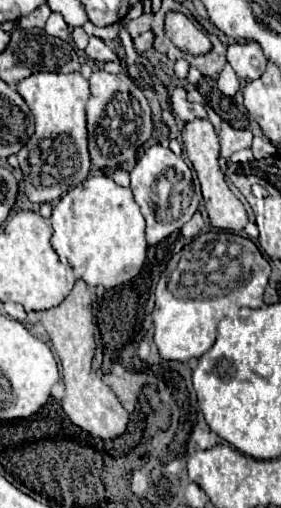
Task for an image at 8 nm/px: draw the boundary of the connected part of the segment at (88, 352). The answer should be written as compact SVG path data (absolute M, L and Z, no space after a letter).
M77 281L73 291L65 297L65 301L53 309L39 311L39 321L45 327L59 359L63 365L63 381L65 381L65 397L63 397L63 411L65 415L83 431L91 433L99 439L115 439L123 435L129 413L119 403L117 395L99 379L91 375L91 363L95 355L95 341L93 341L93 313L91 313L91 295L83 281Z

